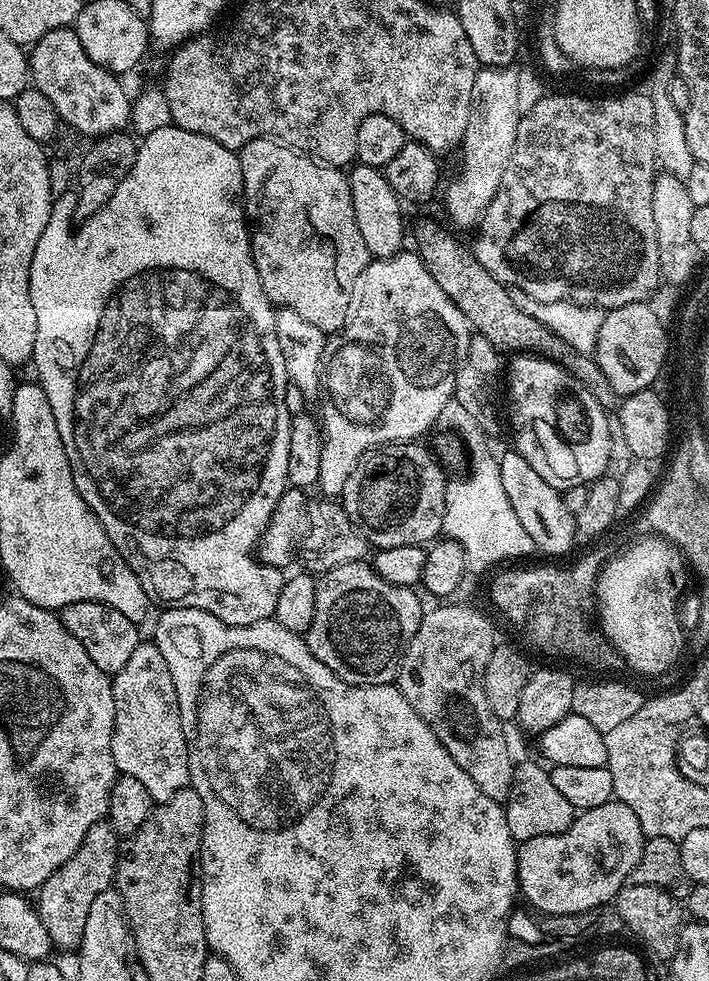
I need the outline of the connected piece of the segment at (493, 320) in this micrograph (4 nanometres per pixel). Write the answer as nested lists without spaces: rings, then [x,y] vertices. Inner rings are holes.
[[[428,220],[418,221],[416,229],[413,232],[411,229],[410,236],[411,239],[412,236],[416,239],[415,251],[420,253],[426,270],[430,270],[430,278],[434,278],[434,282],[442,286],[446,298],[450,298],[450,302],[454,302],[454,306],[462,310],[473,333],[486,338],[486,341],[492,343],[501,353],[516,354],[523,350],[528,354],[547,356],[548,359],[563,364],[576,380],[582,382],[582,386],[586,386],[586,390],[590,390],[590,394],[594,394],[596,401],[605,410],[617,407],[616,392],[610,382],[606,382],[606,374],[602,374],[595,359],[591,355],[575,352],[542,322],[536,321],[520,304],[516,305],[517,297],[505,288],[502,282],[498,282],[498,278],[494,278],[490,270],[482,267],[482,262],[474,258],[467,243],[459,244],[450,233],[435,228]]]

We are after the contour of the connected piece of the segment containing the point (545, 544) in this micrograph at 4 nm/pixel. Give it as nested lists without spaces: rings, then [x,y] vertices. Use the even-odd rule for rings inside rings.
[[[509,450],[508,453],[505,454],[503,457],[502,455],[499,457],[498,460],[499,466],[500,466],[500,477],[502,478],[502,490],[506,490],[506,498],[510,498],[510,507],[514,510],[514,515],[517,516],[518,522],[522,522],[522,527],[526,529],[526,534],[530,534],[530,538],[537,546],[537,549],[542,553],[545,552],[545,557],[548,558],[564,558],[567,556],[564,556],[567,554],[568,551],[572,548],[572,543],[575,542],[575,540],[578,540],[578,533],[576,531],[576,517],[570,510],[566,510],[566,502],[564,501],[564,497],[562,495],[561,489],[555,488],[554,486],[550,486],[550,482],[546,482],[546,478],[542,478],[542,474],[538,474],[534,470],[534,466],[530,466],[530,462],[526,462],[524,460],[524,455],[522,453],[515,451],[515,450]]]

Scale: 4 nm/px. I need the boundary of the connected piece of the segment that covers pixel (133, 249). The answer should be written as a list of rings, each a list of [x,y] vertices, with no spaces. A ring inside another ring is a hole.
[[[178,127],[154,130],[154,134],[143,137],[139,141],[136,150],[136,161],[133,162],[129,172],[119,177],[117,186],[110,192],[106,206],[98,210],[99,216],[93,224],[80,231],[76,240],[71,240],[70,230],[66,226],[66,218],[59,211],[52,211],[50,222],[46,222],[46,230],[42,230],[42,238],[38,238],[38,246],[34,250],[34,262],[30,262],[30,302],[34,306],[34,314],[38,317],[38,330],[34,338],[34,350],[32,351],[31,363],[36,364],[35,379],[42,386],[46,398],[50,402],[50,410],[54,410],[54,422],[58,422],[58,434],[62,438],[62,446],[66,450],[66,458],[70,458],[70,470],[74,474],[74,486],[78,494],[82,494],[84,501],[94,510],[98,522],[106,530],[110,542],[122,554],[122,558],[134,570],[138,582],[142,582],[142,590],[146,590],[149,601],[160,603],[160,606],[170,608],[197,608],[214,614],[222,622],[227,624],[253,624],[255,620],[265,619],[269,615],[269,605],[260,604],[268,596],[267,571],[262,570],[262,565],[254,555],[256,543],[260,541],[261,534],[272,517],[272,511],[282,498],[285,488],[289,487],[288,475],[286,474],[286,453],[290,446],[290,422],[291,414],[286,410],[286,386],[289,384],[286,374],[286,362],[282,362],[282,350],[278,350],[278,334],[276,333],[276,312],[274,305],[269,300],[266,290],[262,290],[262,282],[258,278],[258,270],[254,266],[252,257],[252,242],[250,239],[250,224],[244,215],[242,197],[242,166],[240,157],[233,149],[214,142],[214,138],[206,138],[202,134],[190,134],[190,130],[182,130]]]

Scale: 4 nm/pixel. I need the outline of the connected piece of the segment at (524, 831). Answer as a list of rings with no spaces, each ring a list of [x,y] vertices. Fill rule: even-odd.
[[[524,760],[521,764],[519,761],[512,770],[510,794],[503,801],[503,806],[506,826],[510,826],[510,834],[517,842],[546,838],[546,834],[562,834],[578,815],[578,809],[570,806],[570,801],[554,787],[551,771],[540,764],[532,760]]]

